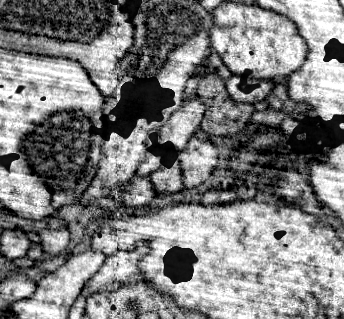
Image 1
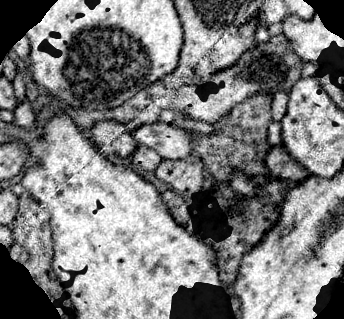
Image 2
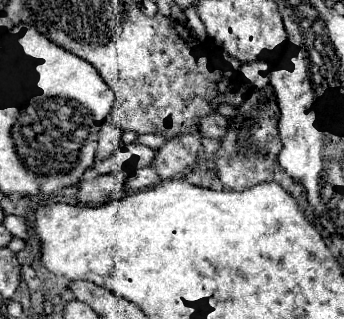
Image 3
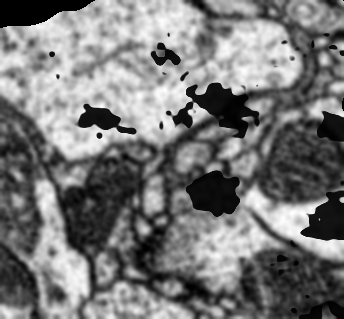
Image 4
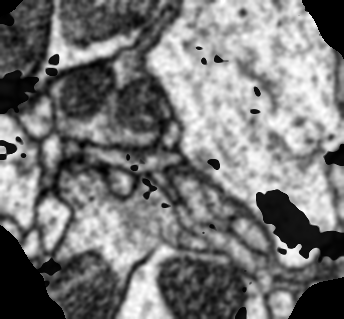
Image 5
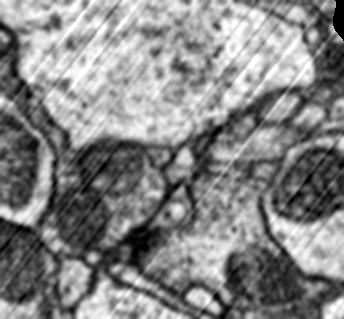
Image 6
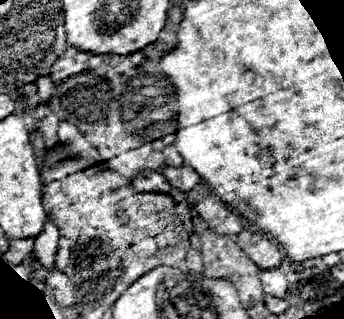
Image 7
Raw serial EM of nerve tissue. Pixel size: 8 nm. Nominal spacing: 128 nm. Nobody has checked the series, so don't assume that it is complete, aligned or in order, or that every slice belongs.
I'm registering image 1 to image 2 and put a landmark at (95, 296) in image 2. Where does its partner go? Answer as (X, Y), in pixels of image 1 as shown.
(220, 309)

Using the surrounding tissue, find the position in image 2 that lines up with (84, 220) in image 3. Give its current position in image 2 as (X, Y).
(68, 136)

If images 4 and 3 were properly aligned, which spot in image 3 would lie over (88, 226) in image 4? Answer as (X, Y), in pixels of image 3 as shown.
(269, 114)

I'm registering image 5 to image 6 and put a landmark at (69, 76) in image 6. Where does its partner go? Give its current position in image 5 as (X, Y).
(217, 34)

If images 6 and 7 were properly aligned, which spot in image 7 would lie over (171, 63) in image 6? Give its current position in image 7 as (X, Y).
(262, 127)

